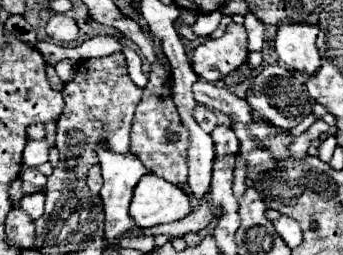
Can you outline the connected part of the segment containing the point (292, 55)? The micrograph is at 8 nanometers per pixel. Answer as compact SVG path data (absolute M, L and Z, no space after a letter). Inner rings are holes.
M280 24L274 40L274 48L280 62L288 64L296 72L314 74L320 66L316 34L318 34L318 26Z

